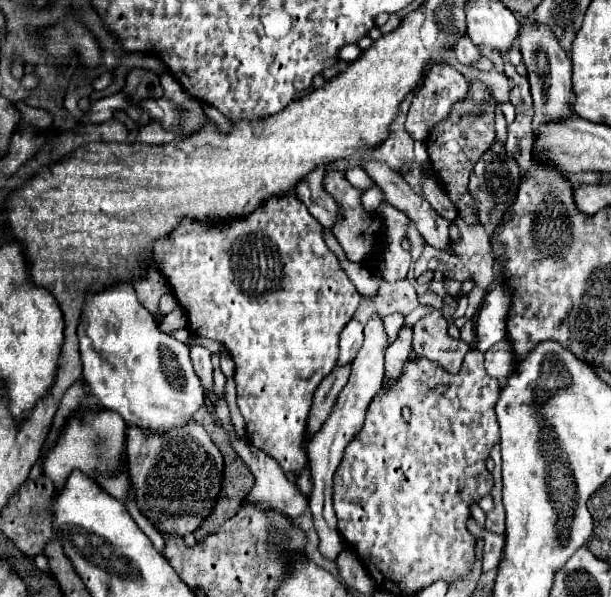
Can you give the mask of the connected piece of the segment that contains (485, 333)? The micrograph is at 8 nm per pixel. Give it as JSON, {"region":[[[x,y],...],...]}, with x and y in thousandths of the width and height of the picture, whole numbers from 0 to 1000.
{"region":[[[813,477],[810,484],[804,484],[794,501],[791,511],[781,524],[781,575],[777,581],[794,591],[797,585],[804,585],[813,571],[820,571],[830,558],[827,551],[827,538],[830,538],[830,521],[836,511],[836,497],[833,487],[827,484],[827,477]]]}

